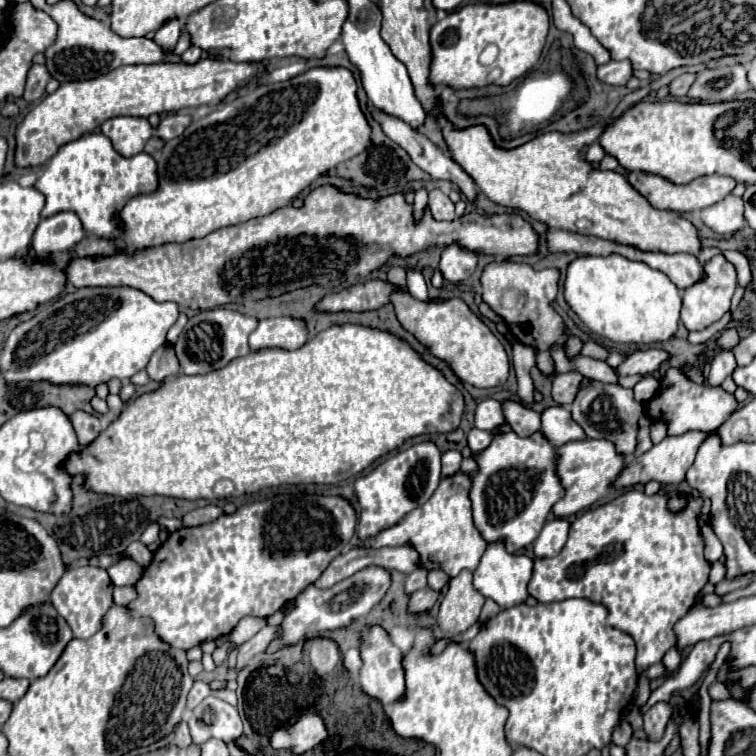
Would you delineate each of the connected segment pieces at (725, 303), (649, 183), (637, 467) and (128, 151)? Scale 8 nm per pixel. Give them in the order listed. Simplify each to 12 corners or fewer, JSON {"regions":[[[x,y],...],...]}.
{"regions":[[[724,255],[682,291],[682,323],[700,331],[730,309],[736,281]],[[628,173],[630,185],[656,209],[688,213],[710,207],[736,187],[732,177],[674,185]],[[664,437],[632,457],[614,487],[658,481],[676,487],[706,438]],[[114,117],[102,125],[120,155],[144,151],[152,127],[144,117]]]}

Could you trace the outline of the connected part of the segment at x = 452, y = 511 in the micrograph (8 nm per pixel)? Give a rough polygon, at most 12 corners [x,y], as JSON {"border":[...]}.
{"border":[[470,477],[434,495],[372,539],[410,543],[422,567],[456,577],[476,569],[486,541],[472,523]]}

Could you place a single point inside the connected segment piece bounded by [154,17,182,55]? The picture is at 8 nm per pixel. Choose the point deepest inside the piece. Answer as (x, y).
(167, 35)

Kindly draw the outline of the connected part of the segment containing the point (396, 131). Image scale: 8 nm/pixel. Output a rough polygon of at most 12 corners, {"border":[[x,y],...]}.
{"border":[[380,111],[384,133],[432,179],[446,179],[474,201],[466,171],[422,133]]}

